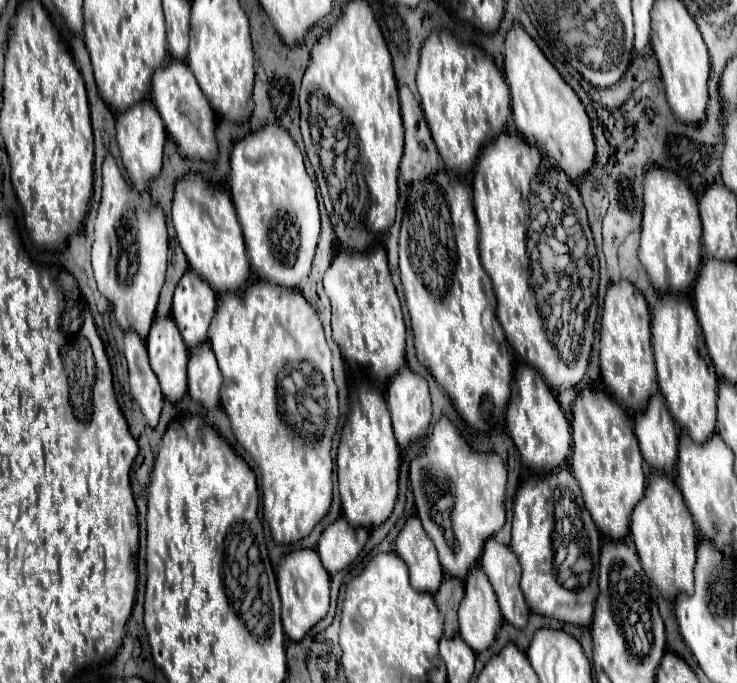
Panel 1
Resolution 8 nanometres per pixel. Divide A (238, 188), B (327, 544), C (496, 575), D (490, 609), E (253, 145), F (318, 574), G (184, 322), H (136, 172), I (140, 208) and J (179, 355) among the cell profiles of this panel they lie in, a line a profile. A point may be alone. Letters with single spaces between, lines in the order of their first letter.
A E
B
C
D
F
G
H
I
J

